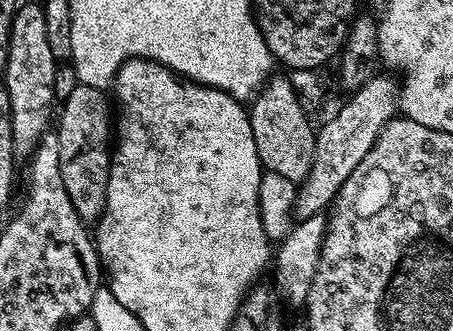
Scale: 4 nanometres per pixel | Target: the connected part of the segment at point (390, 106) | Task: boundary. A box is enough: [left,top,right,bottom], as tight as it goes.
[292,74,398,221]

